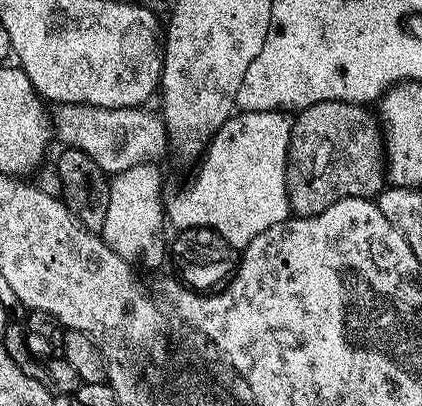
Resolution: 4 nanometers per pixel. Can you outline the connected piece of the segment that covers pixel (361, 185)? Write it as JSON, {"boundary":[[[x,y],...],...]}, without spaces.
{"boundary":[[[317,102],[306,110],[297,111],[290,127],[290,147],[286,161],[288,200],[291,211],[297,217],[311,218],[345,198],[374,200],[382,193],[388,182],[384,139],[379,119],[366,110],[369,109],[357,102]]]}

